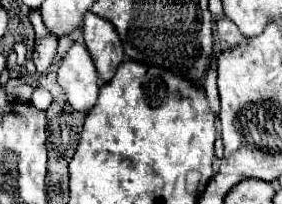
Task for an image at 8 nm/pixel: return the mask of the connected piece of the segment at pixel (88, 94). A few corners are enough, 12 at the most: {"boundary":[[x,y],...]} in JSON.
{"boundary":[[82,42],[60,60],[58,82],[74,110],[98,98],[98,72]]}

